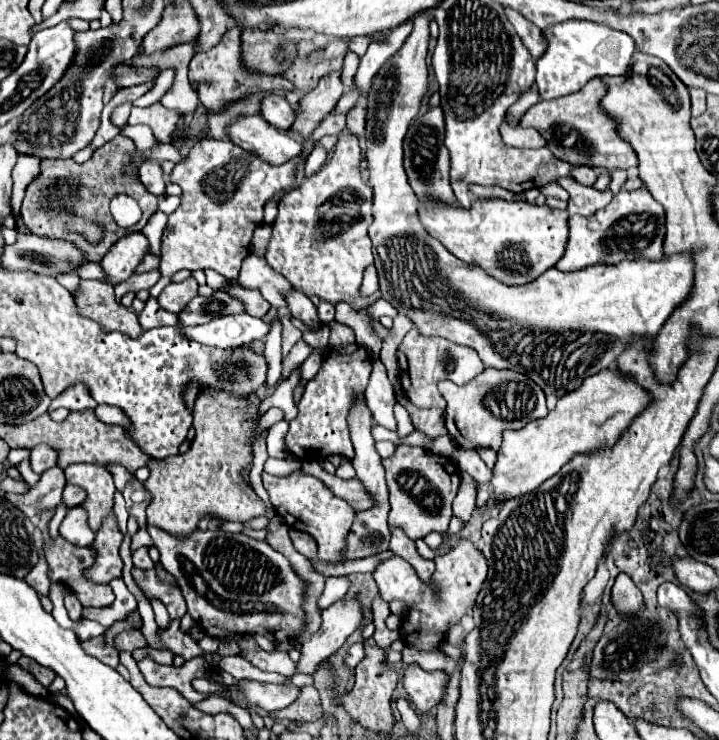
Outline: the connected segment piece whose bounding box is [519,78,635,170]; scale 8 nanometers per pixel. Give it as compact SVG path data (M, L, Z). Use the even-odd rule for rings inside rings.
M593 78L575 94L537 102L523 114L519 124L523 128L535 128L547 140L551 152L561 160L569 160L571 164L579 166L627 170L635 166L635 152L631 152L631 146L625 140L619 140L613 120L599 108L599 100L603 98L605 90L607 86L599 78Z

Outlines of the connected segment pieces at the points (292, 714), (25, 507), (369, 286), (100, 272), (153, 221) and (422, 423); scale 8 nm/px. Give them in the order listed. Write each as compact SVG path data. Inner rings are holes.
M305 686L299 690L299 696L293 704L289 704L283 710L271 712L273 720L301 720L301 722L313 722L321 718L321 702L319 702L319 692L313 686Z
M59 466L49 468L41 474L37 486L33 486L27 494L5 494L5 498L15 504L27 518L35 520L39 512L51 510L61 502L61 492L65 486L65 476Z
M374 264L368 266L364 272L364 278L360 287L361 294L370 296L379 289L379 279Z
M83 264L83 268L77 272L81 278L101 278L107 282L107 274L99 264Z
M157 210L155 214L151 214L147 226L143 228L145 236L147 236L149 242L151 242L151 252L153 252L153 254L159 254L159 240L161 240L161 234L163 234L165 224L167 224L167 214L161 212L161 210Z
M399 392L397 402L407 408L407 412L411 414L411 420L413 420L415 428L421 430L421 432L427 432L429 438L437 438L437 436L445 436L447 434L447 428L443 424L443 410L439 410L439 408L431 408L431 410L415 408L407 400L407 396L403 396L403 392Z

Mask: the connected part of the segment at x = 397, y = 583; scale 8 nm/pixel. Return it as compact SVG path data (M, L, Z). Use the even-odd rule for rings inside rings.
M459 538L449 552L437 554L433 562L435 562L435 572L431 576L431 584L435 584L437 590L433 590L429 582L419 580L415 568L397 556L379 564L373 572L383 600L387 602L403 600L407 604L403 622L399 626L401 640L407 646L425 652L441 650L441 644L447 632L451 630L451 626L455 626L475 606L475 598L487 578L487 560L483 552L467 538Z

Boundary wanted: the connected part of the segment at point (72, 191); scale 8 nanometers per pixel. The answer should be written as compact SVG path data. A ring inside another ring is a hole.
M119 134L101 148L95 150L95 154L85 162L77 164L73 158L69 160L57 160L57 158L43 158L41 160L41 172L37 178L31 180L31 184L25 190L23 206L21 206L21 218L25 226L37 234L37 236L47 236L47 238L63 238L71 242L85 242L81 234L71 234L67 230L67 220L75 218L95 218L99 212L107 216L107 232L101 242L93 244L95 250L109 250L119 236L125 236L127 230L115 230L115 222L109 214L109 200L115 194L129 194L131 192L147 192L147 188L139 180L131 180L131 176L119 176L119 164L127 162L127 156L135 156L137 164L141 164L141 156L135 150L135 144Z

